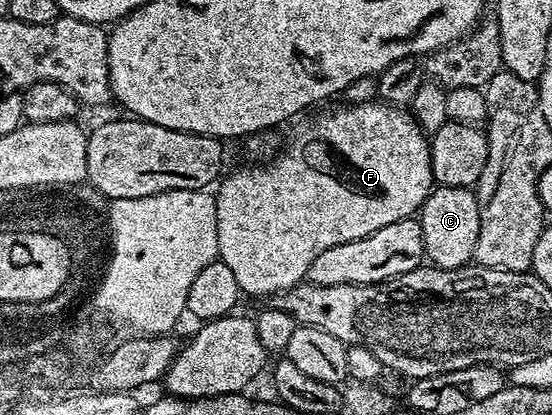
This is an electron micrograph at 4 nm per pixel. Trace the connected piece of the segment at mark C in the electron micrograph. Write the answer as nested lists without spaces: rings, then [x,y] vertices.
[[[444,185],[432,188],[417,214],[417,220],[423,236],[423,251],[430,264],[438,269],[460,269],[474,258],[481,227],[479,198],[474,188]]]

